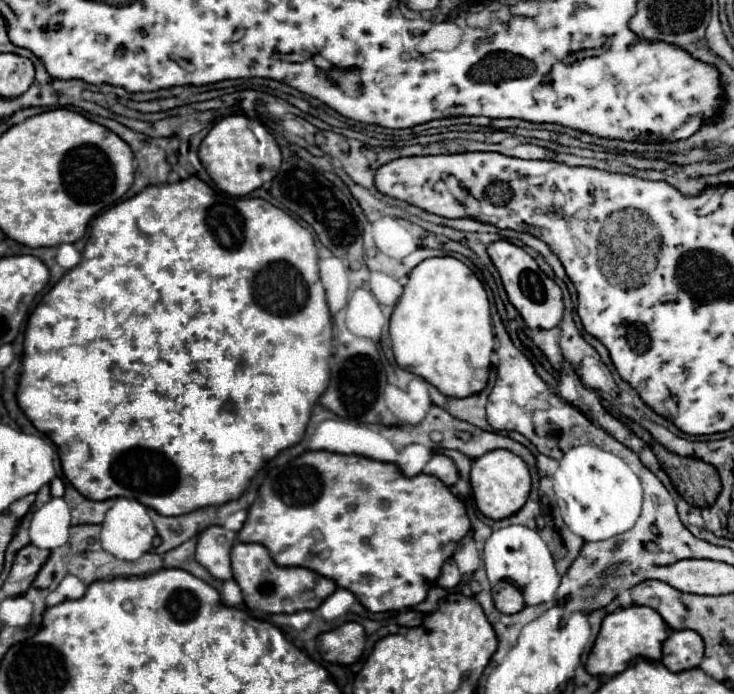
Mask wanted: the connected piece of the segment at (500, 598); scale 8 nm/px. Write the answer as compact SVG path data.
M498 581L492 587L492 595L494 595L494 603L496 609L500 609L506 615L518 613L520 609L524 609L524 599L522 593L516 585L512 585L510 581Z

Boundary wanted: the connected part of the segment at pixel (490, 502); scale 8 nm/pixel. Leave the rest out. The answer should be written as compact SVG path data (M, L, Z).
M494 449L484 457L474 459L470 471L470 487L478 509L490 519L504 519L522 509L530 493L530 471L520 457L508 449Z

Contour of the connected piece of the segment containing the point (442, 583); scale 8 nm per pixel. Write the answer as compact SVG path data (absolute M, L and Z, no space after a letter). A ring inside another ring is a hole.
M448 559L448 561L442 565L442 573L440 573L440 577L436 579L436 585L438 585L438 587L444 587L444 589L452 589L452 587L456 587L456 585L460 583L460 579L462 579L462 575L458 573L454 561Z

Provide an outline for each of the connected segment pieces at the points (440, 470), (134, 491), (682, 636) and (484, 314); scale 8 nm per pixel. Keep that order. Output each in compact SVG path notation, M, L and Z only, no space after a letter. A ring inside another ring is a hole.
M432 455L432 459L424 467L424 473L438 477L444 485L454 485L458 481L458 469L446 455Z
M188 177L182 179L178 183L164 183L164 185L150 185L146 189L142 189L138 195L114 205L112 209L100 213L92 225L90 225L90 239L82 251L82 261L70 269L44 297L42 301L34 307L34 311L28 317L28 325L26 325L26 339L24 339L24 361L22 361L22 375L18 381L18 405L24 411L24 415L32 421L32 425L44 433L48 439L52 439L52 443L58 449L60 461L62 461L62 471L68 477L68 481L80 491L84 493L84 497L92 499L92 501L104 501L104 499L112 499L112 497L130 497L130 499L138 499L140 503L144 501L146 507L156 509L158 513L164 515L180 515L180 513L190 513L192 509L200 509L204 505L222 505L228 503L232 499L238 499L250 479L260 471L260 467L270 461L272 457L276 457L282 449L288 449L292 445L296 445L306 429L306 423L310 419L308 407L312 411L312 405L318 401L318 397L324 393L324 389L328 387L330 381L330 353L332 353L332 317L326 305L326 297L324 297L324 289L320 285L320 277L318 277L318 255L316 255L316 245L314 239L310 235L310 231L306 227L302 227L298 221L294 221L288 213L284 213L282 209L274 207L272 203L264 201L264 199L252 199L252 197L230 197L222 191L212 189L210 185L206 185L204 181L200 181L198 177ZM128 315L136 315L140 321L132 327L128 327L126 317Z
M692 629L674 631L662 645L662 663L670 671L694 669L704 657L704 641Z
M434 257L422 261L410 275L402 297L398 299L390 319L392 351L398 367L426 379L448 397L470 397L484 391L490 375L490 357L494 347L494 331L490 325L490 305L482 283L472 269L454 257Z

